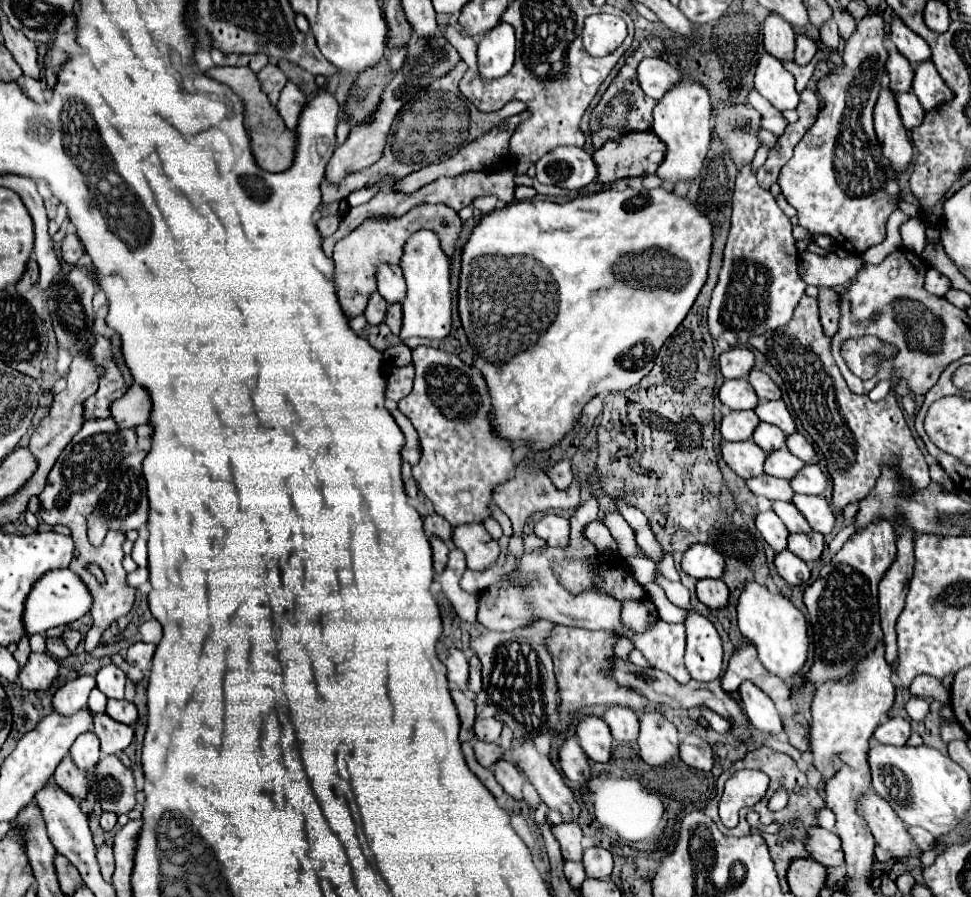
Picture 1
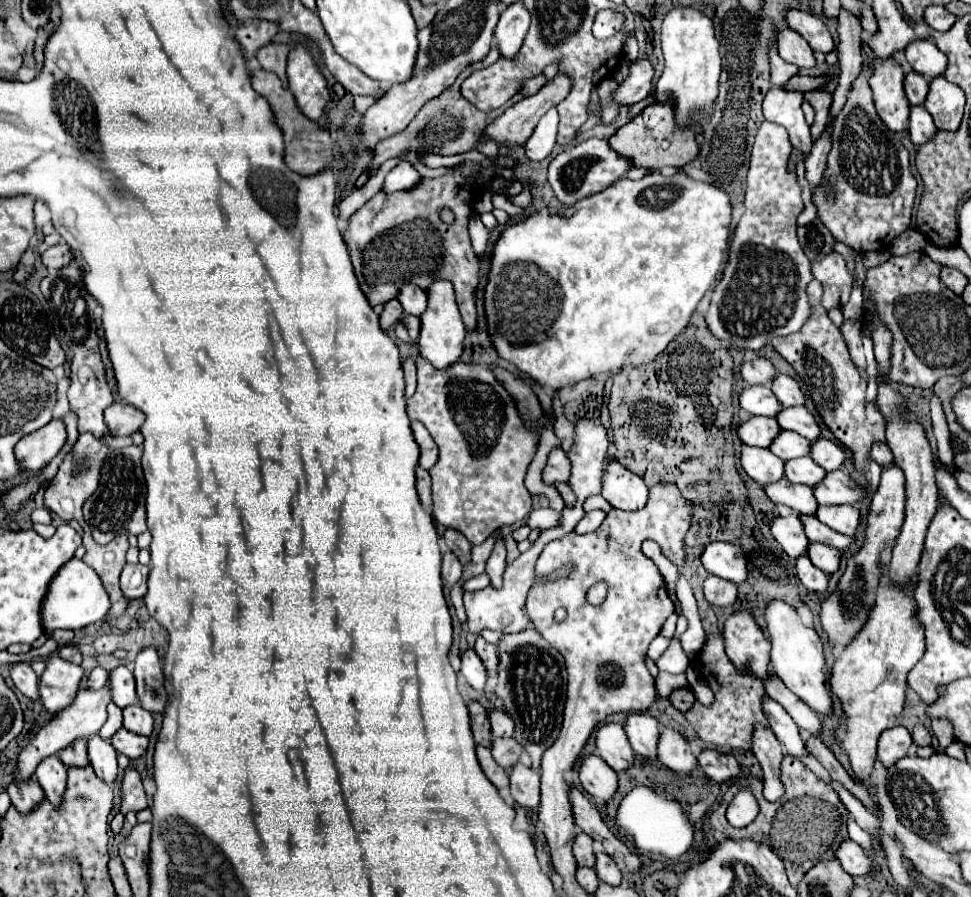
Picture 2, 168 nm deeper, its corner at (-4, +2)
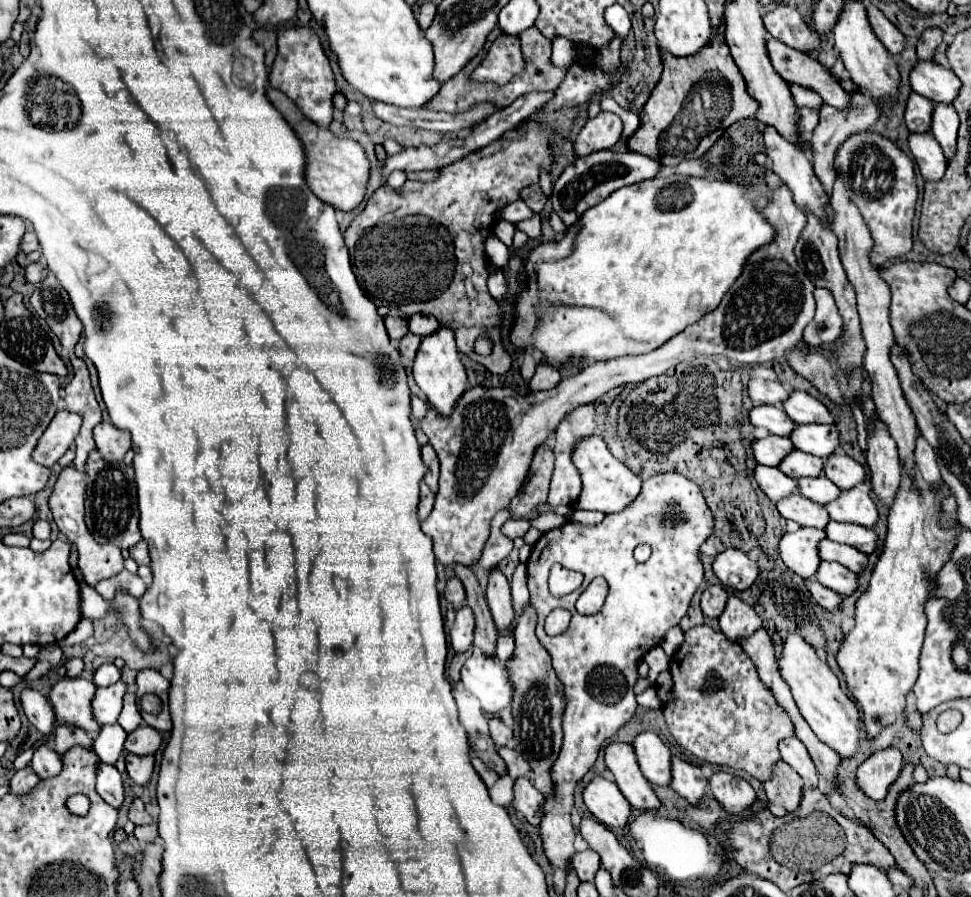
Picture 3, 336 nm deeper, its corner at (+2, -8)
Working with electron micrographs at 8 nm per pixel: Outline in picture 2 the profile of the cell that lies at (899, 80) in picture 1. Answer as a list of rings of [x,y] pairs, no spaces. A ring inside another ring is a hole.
[[[907,71],[903,85],[905,85],[905,93],[911,105],[921,105],[925,101],[927,91],[929,91],[927,79],[923,79],[921,75],[915,75],[915,71]]]

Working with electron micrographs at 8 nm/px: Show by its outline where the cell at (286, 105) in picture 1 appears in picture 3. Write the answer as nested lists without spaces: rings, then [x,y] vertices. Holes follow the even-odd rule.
[[[289,27],[279,31],[279,51],[271,65],[269,83],[273,89],[283,91],[289,99],[301,107],[301,111],[317,125],[329,127],[333,121],[333,93],[335,75],[329,57],[321,45],[319,35],[311,27]]]

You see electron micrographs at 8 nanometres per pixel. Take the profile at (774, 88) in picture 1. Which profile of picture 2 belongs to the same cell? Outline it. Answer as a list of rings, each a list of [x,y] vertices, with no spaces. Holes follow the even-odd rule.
[[[773,85],[763,99],[763,115],[767,121],[783,125],[789,131],[791,145],[803,153],[811,151],[809,125],[803,119],[803,93],[787,91],[783,85]]]

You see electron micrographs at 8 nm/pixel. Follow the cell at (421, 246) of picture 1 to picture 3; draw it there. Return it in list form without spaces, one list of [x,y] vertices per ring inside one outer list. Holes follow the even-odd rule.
[[[441,327],[437,333],[425,337],[421,341],[421,347],[417,351],[415,363],[413,363],[413,377],[417,381],[417,385],[421,387],[421,391],[427,397],[427,403],[437,409],[439,415],[447,415],[453,413],[453,405],[457,405],[457,397],[461,397],[461,393],[465,393],[467,385],[467,373],[465,367],[459,359],[459,353],[455,349],[455,335],[451,333],[451,329]]]

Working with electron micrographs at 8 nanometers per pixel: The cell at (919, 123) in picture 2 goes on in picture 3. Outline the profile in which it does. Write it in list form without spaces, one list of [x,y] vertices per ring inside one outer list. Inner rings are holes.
[[[911,133],[909,147],[925,181],[939,181],[945,175],[947,159],[931,133]]]

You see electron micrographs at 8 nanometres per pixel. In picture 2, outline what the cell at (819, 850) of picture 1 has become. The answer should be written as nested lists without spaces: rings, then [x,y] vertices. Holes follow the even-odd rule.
[[[843,839],[843,843],[839,843],[839,847],[835,849],[835,857],[839,859],[839,863],[843,865],[843,869],[853,875],[853,877],[861,877],[861,875],[873,875],[873,867],[871,867],[871,859],[867,857],[867,853],[851,839]]]

